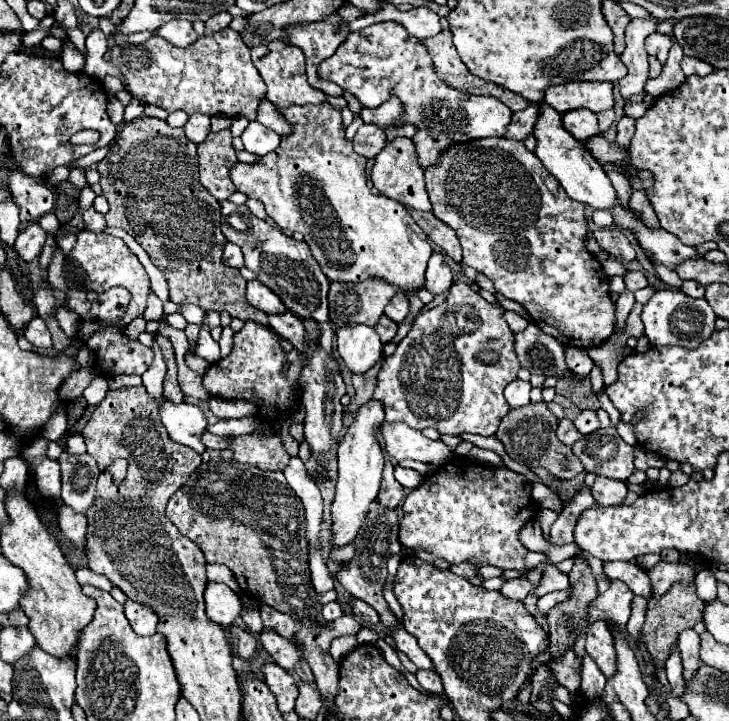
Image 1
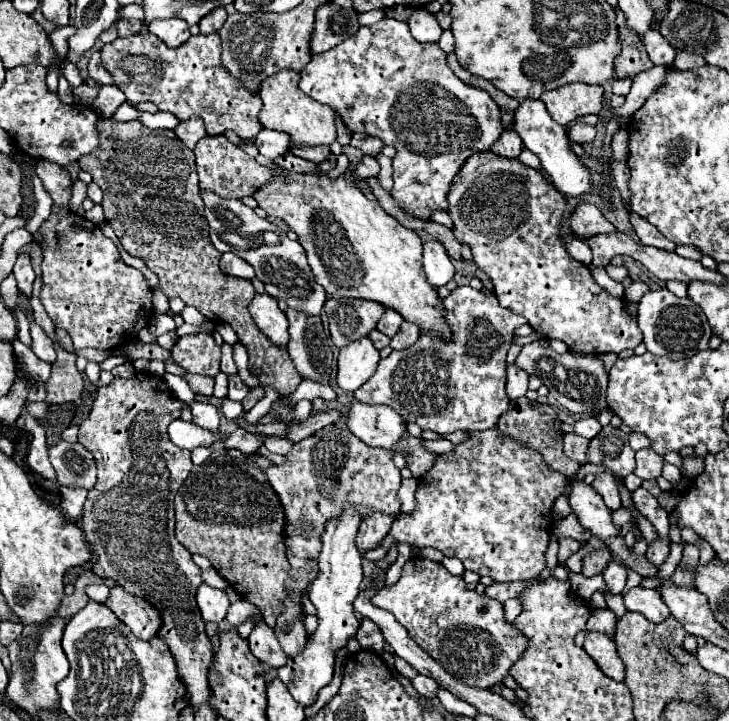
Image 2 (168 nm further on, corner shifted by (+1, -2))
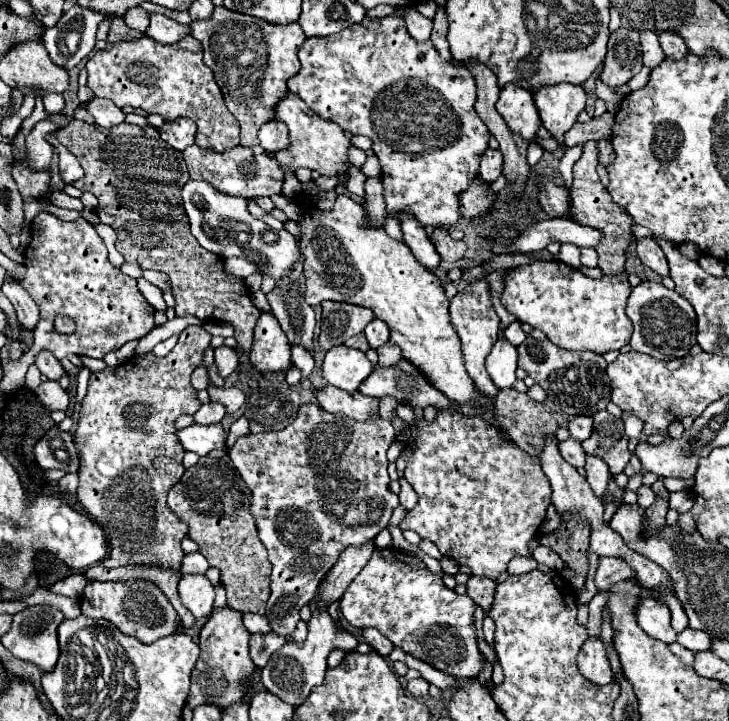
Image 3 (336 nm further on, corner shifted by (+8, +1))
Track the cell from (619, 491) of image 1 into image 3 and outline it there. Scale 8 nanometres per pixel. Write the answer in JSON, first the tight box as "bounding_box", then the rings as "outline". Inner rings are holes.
{"bounding_box":[586,454,610,496],"outline":[[[586,454],[586,480],[590,484],[590,488],[594,490],[596,496],[602,496],[604,490],[606,490],[606,484],[610,480],[610,472],[608,472],[608,466],[596,458],[594,454]]]}

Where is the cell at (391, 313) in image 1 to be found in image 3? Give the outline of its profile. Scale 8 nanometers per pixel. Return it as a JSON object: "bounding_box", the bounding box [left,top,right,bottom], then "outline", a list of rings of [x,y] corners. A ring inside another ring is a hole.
{"bounding_box":[364,318,388,350],"outline":[[[374,318],[374,320],[366,326],[364,334],[366,334],[368,346],[370,346],[372,350],[378,350],[380,346],[384,346],[384,344],[388,342],[388,326],[386,326],[382,320],[378,320],[378,318]]]}

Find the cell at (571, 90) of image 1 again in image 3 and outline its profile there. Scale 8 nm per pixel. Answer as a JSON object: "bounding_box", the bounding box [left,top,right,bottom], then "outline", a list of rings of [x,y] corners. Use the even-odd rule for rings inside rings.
{"bounding_box":[534,84,586,146],"outline":[[[556,84],[552,88],[540,88],[534,92],[534,104],[538,108],[542,126],[552,134],[558,146],[564,146],[564,134],[576,122],[576,116],[586,106],[586,92],[582,86]]]}

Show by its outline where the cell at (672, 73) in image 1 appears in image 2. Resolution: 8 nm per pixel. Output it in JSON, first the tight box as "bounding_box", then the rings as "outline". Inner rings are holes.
{"bounding_box":[611,65,671,117],"outline":[[[659,65],[659,67],[651,67],[651,69],[645,71],[645,73],[635,75],[633,87],[631,87],[631,91],[629,91],[629,95],[627,95],[625,105],[619,107],[619,109],[613,109],[611,117],[617,117],[617,115],[629,117],[629,115],[633,115],[657,89],[663,87],[665,77],[667,77],[669,71],[671,71],[671,67]]]}

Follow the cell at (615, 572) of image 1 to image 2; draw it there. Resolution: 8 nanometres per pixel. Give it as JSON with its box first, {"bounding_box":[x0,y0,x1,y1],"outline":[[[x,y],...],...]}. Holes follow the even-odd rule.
{"bounding_box":[623,585,669,623],"outline":[[[637,585],[637,587],[629,589],[623,595],[623,599],[625,599],[625,605],[629,611],[637,611],[653,623],[659,623],[669,615],[669,609],[667,609],[665,601],[659,597],[657,589],[645,589],[645,587]]]}

